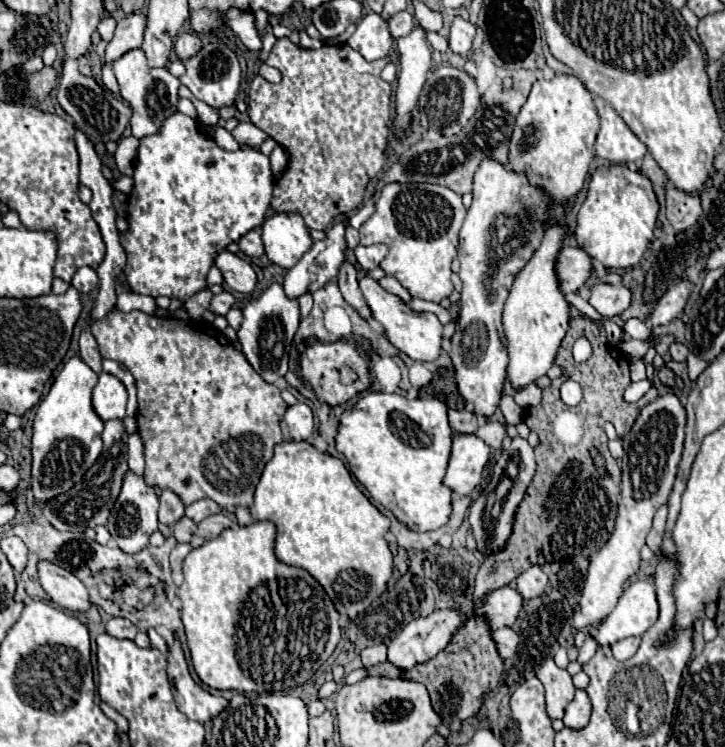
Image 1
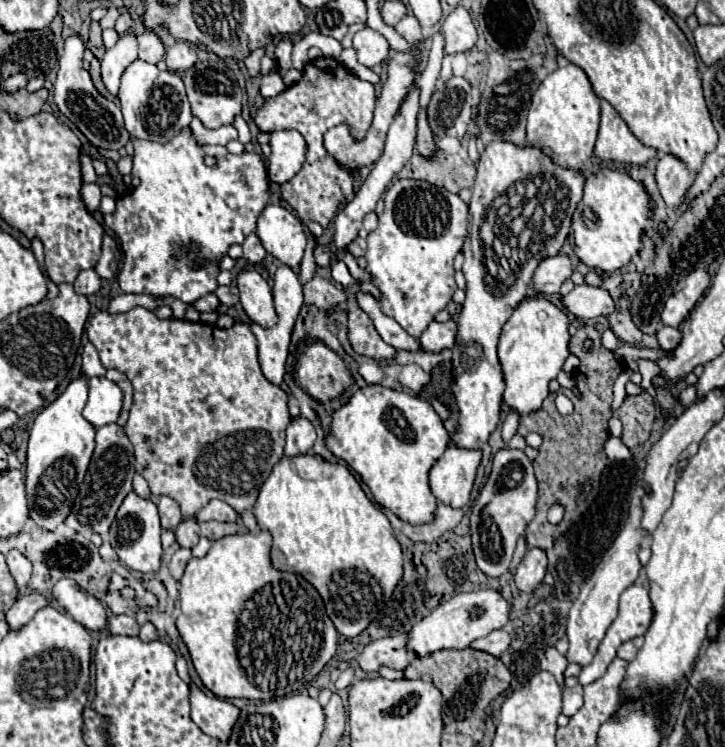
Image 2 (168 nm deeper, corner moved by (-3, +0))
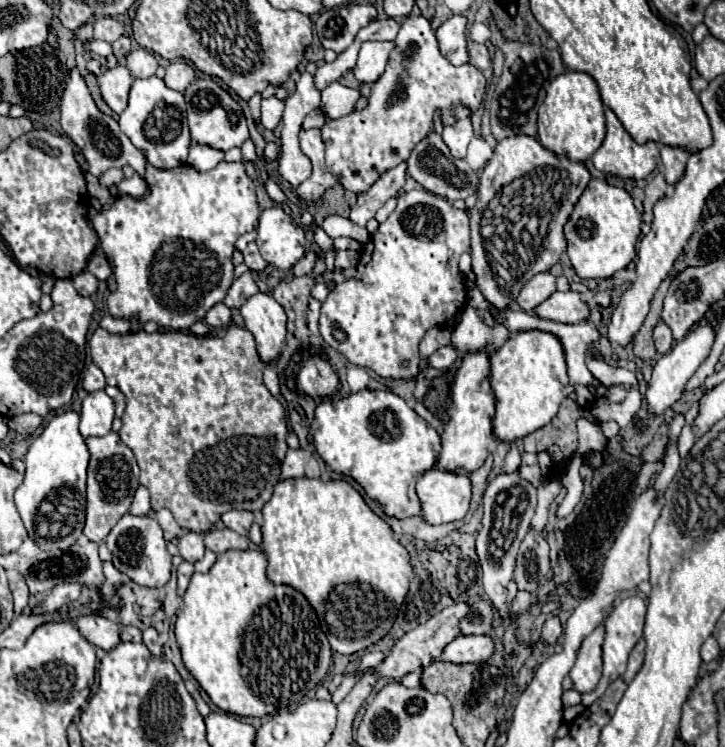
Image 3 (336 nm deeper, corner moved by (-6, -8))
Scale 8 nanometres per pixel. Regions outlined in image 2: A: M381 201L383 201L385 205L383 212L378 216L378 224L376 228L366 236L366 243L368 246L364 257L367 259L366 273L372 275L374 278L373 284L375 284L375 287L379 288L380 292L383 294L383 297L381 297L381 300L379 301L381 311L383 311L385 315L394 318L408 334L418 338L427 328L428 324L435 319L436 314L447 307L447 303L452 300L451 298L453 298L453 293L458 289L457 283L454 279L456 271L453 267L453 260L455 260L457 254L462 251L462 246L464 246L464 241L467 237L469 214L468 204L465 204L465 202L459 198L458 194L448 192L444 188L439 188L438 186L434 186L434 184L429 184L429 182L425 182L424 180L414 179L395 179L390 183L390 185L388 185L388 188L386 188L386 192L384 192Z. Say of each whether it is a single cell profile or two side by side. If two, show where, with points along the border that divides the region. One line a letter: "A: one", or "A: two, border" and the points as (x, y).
A: one

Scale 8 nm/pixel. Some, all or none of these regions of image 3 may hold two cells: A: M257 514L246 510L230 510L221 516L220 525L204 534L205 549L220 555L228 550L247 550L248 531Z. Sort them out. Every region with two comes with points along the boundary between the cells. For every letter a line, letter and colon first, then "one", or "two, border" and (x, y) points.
A: two, border (219, 525), (233, 529), (237, 533), (246, 536)

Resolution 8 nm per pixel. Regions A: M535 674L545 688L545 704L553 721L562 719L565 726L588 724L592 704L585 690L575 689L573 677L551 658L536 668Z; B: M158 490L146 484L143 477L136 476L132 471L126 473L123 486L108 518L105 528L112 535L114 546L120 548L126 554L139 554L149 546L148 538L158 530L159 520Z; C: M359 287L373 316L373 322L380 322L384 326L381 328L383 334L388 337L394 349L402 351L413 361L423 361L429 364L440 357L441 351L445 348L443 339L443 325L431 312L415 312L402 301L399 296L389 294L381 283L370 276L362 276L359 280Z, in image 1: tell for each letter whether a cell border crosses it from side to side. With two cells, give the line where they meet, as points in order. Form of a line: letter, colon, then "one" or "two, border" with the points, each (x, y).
A: two, border (575, 689), (571, 699), (563, 709), (561, 718)
B: one
C: one

